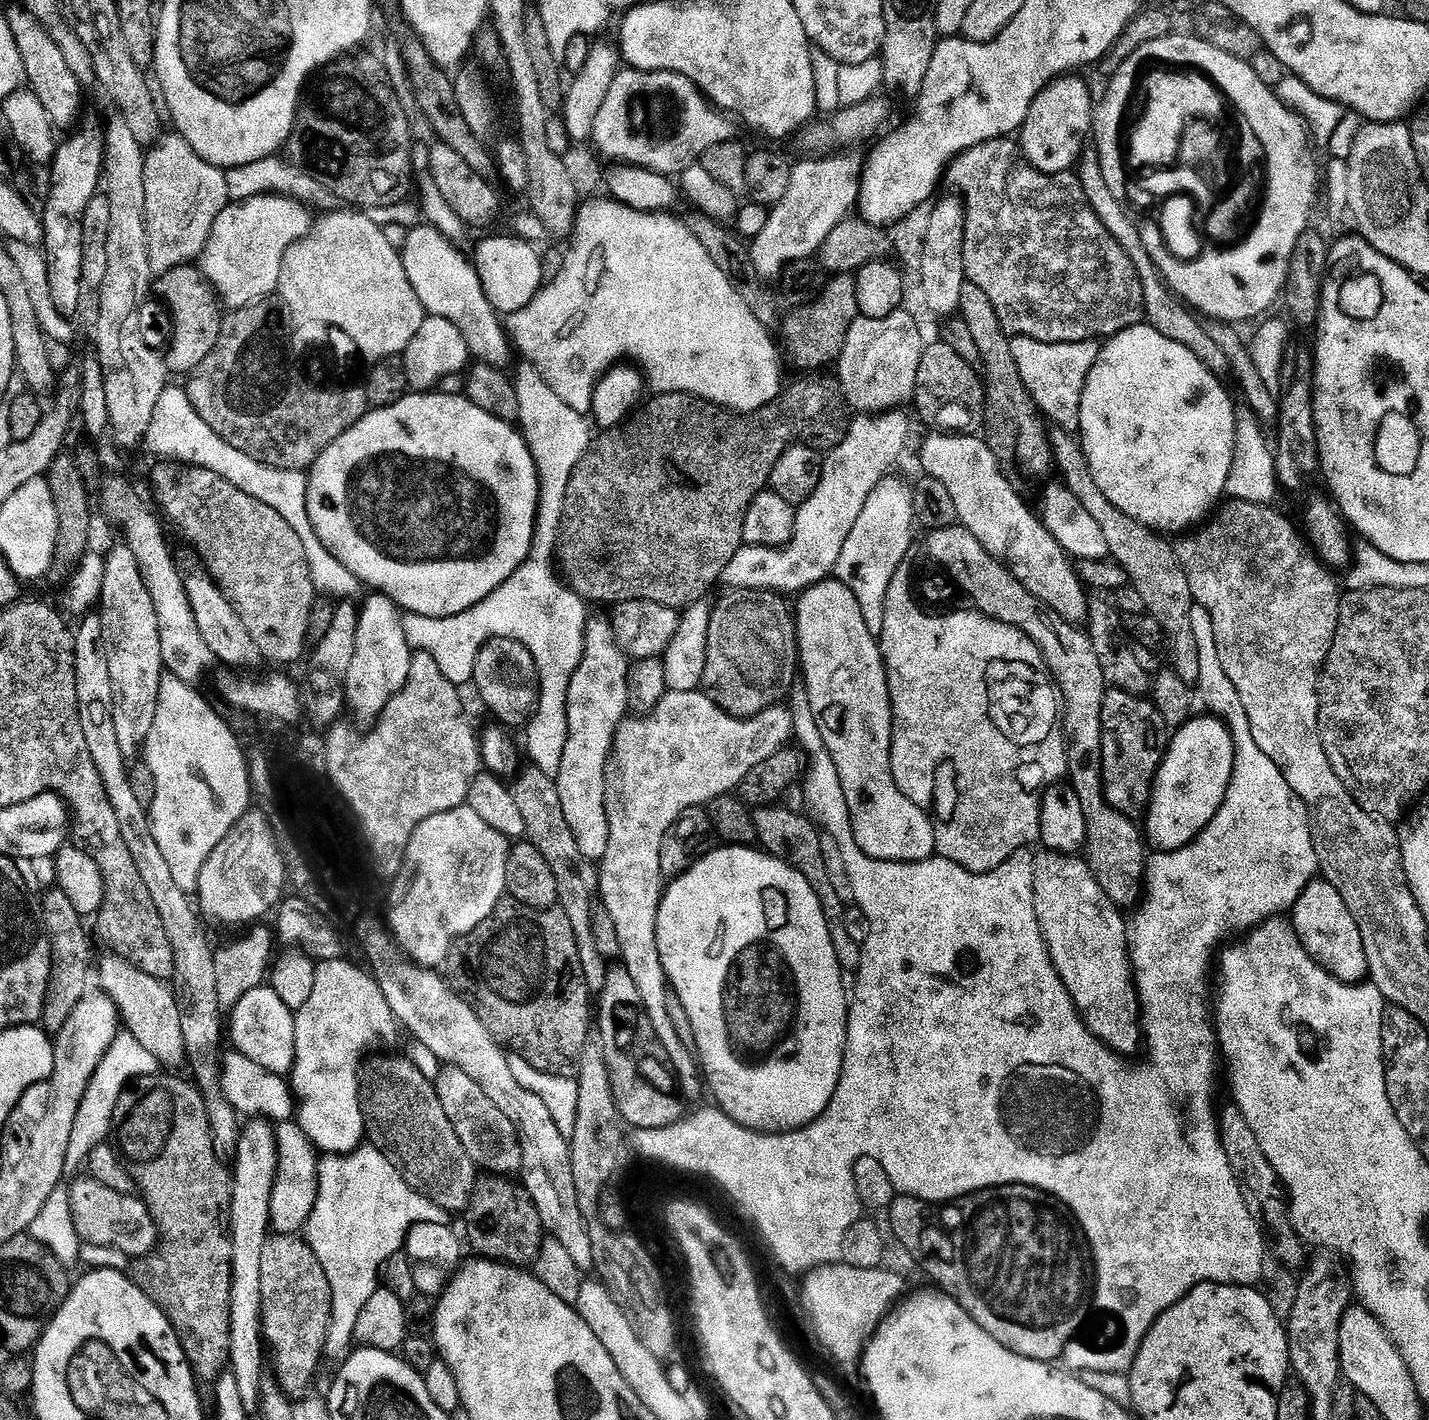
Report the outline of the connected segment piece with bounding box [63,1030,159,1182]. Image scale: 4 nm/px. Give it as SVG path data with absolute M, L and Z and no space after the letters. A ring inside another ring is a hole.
M125 1030L118 1032L112 1046L98 1064L98 1068L96 1068L96 1072L94 1072L78 1108L64 1162L63 1179L65 1181L76 1180L72 1182L80 1182L78 1180L82 1179L85 1174L87 1176L92 1165L90 1158L92 1152L102 1145L109 1136L111 1138L113 1135L114 1110L124 1090L124 1084L132 1078L157 1070L158 1067L157 1058L143 1049L132 1034Z

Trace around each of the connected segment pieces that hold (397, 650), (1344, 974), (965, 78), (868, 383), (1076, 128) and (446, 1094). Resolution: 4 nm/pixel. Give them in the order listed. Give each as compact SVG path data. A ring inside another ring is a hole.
M372 592L361 605L359 609L355 655L349 666L349 673L346 674L344 682L344 699L345 705L358 714L372 716L381 712L384 704L382 702L382 692L386 691L388 686L395 681L395 678L390 674L390 664L405 663L404 654L408 652L408 647L405 642L405 630L403 622L403 613L395 600L389 598L388 595L381 592Z
M1313 879L1312 883L1304 888L1304 893L1290 909L1290 923L1305 952L1341 984L1357 985L1367 977L1364 975L1369 975L1370 965L1362 942L1362 934L1350 910L1346 910L1346 902L1342 902L1340 889L1327 880Z
M944 38L939 41L932 55L930 70L926 70L926 78L919 85L920 97L916 100L916 113L897 130L893 136L888 136L872 153L868 160L863 161L859 173L858 213L859 219L867 224L891 226L900 220L907 220L915 208L920 208L928 199L931 201L937 195L948 165L968 148L978 146L987 139L994 139L997 134L990 124L990 106L982 102L980 96L974 96L974 64L982 60L980 44L963 38Z
M897 309L881 320L858 318L854 321L858 328L852 334L850 342L844 342L848 346L848 348L842 348L844 349L844 358L837 358L842 364L842 386L852 394L858 394L858 392L876 392L874 405L877 413L885 414L903 407L904 405L902 404L907 399L909 401L915 395L917 386L917 376L910 374L910 362L919 361L918 358L896 358L896 356L918 356L918 352L920 352L920 335L913 321L913 317L902 309ZM900 360L902 360L902 366L906 366L906 372L908 372L906 376L904 374L900 376Z
M1065 74L1053 80L1048 87L1043 88L1034 98L1028 110L1028 116L1024 119L1024 126L1018 133L1020 144L1024 147L1023 159L1046 175L1059 176L1067 173L1067 168L1071 169L1085 151L1084 135L1087 137L1093 131L1094 99L1092 100L1091 90L1078 77L1079 75L1076 74Z
M443 1065L434 1079L436 1102L448 1120L465 1158L472 1164L492 1173L494 1176L509 1178L518 1176L523 1166L523 1154L519 1143L506 1144L506 1134L500 1130L499 1112L494 1100L486 1094L479 1081L471 1079L462 1066Z

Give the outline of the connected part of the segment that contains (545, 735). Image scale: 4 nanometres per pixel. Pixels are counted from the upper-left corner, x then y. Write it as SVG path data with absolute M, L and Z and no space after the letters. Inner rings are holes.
M531 518L525 551L530 555L532 571L527 568L516 571L498 590L488 595L482 602L476 603L470 610L463 611L462 614L447 616L444 619L432 619L432 624L438 624L438 630L436 634L432 632L430 646L423 646L420 650L430 654L444 678L459 688L472 682L476 656L490 642L498 638L508 638L529 651L534 658L540 683L536 709L524 728L526 750L532 762L530 764L534 766L539 765L538 762L551 762L551 765L557 766L562 760L567 742L564 713L567 690L588 645L587 603L563 584L553 561L546 558L544 550L538 550L538 544L544 544L540 542L542 536L544 534L549 536L551 529L546 524L538 526L537 518ZM536 602L542 604L542 610L536 610Z

